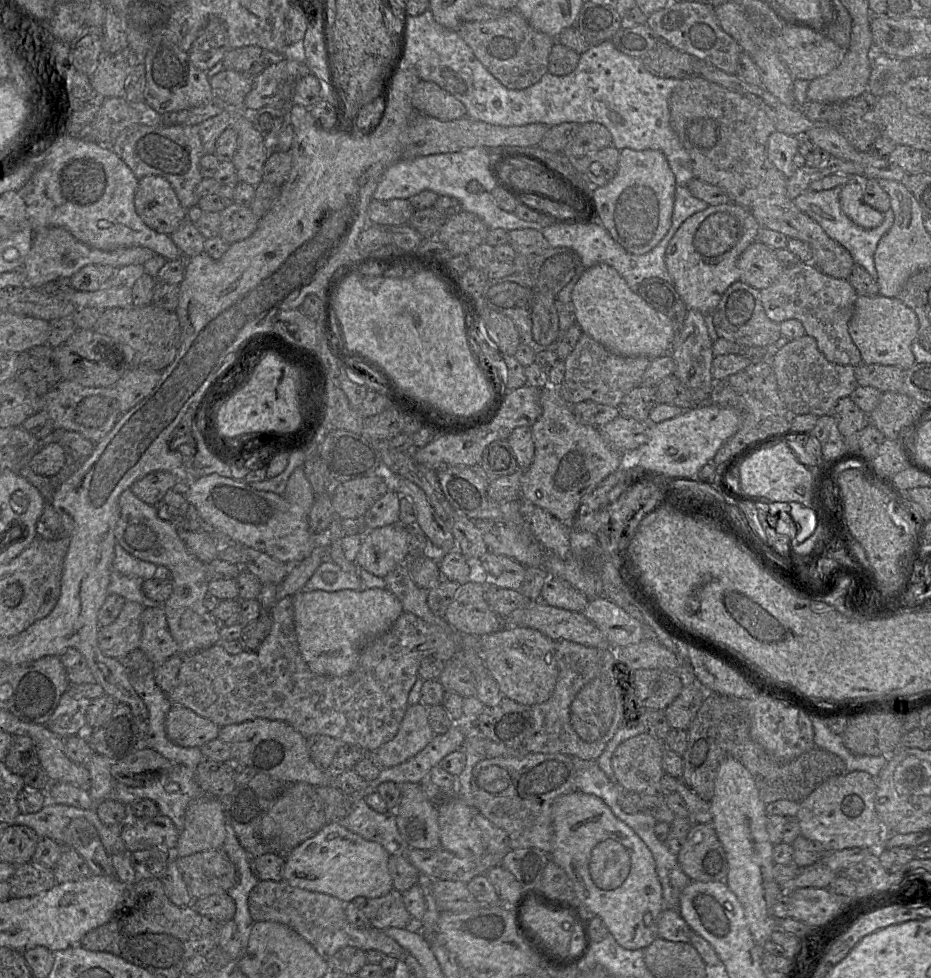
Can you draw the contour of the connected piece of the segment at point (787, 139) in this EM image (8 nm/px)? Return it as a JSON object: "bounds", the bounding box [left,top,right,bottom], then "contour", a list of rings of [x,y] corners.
{"bounds":[768,130,800,178],"contour":[[[775,130],[768,138],[768,158],[786,178],[790,178],[796,171],[793,163],[798,153],[800,137],[791,136]]]}

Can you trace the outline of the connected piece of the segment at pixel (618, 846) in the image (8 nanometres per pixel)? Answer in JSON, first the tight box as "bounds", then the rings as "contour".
{"bounds":[550,790,665,950],"contour":[[[575,790],[556,798],[552,806],[550,859],[567,874],[579,905],[599,916],[616,942],[628,950],[645,949],[658,938],[658,919],[665,908],[663,889],[651,850],[639,835],[617,818],[598,796]]]}

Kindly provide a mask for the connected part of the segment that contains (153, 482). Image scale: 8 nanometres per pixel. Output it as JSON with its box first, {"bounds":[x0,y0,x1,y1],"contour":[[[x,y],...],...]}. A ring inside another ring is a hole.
{"bounds":[130,471,178,505],"contour":[[[155,471],[136,481],[130,489],[143,502],[157,505],[168,490],[178,489],[178,478],[168,471]]]}

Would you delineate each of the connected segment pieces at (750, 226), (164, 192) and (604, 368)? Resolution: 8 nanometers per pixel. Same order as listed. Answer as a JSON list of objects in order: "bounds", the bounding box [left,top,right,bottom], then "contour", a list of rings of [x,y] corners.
[{"bounds":[665,201,761,314],"contour":[[[729,201],[724,204],[709,206],[687,218],[678,228],[669,242],[665,263],[673,285],[688,309],[703,314],[711,314],[719,304],[725,291],[740,279],[737,262],[743,251],[754,241],[761,226],[754,216],[743,206]]]},{"bounds":[134,175,187,235],"contour":[[[149,175],[138,180],[134,206],[148,227],[167,235],[186,218],[187,209],[181,205],[171,184],[161,176]]]},{"bounds":[558,333,650,407],"contour":[[[583,333],[573,351],[564,361],[565,375],[558,390],[570,405],[591,400],[599,404],[617,407],[627,393],[640,385],[640,380],[650,361],[650,358],[644,356],[616,355]]]}]

